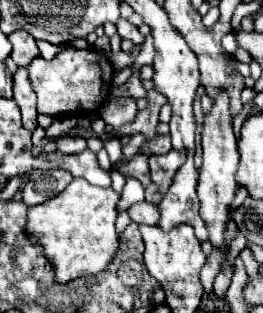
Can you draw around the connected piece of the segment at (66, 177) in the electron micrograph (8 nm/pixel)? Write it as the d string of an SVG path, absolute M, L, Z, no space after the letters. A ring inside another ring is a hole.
M64 169L32 171L28 181L24 183L22 201L26 205L40 205L40 203L56 197L60 191L64 191L70 181L72 181L72 175Z

